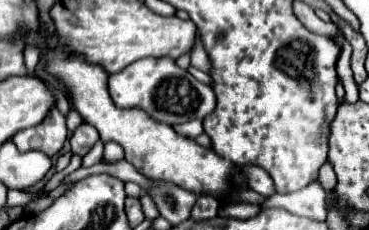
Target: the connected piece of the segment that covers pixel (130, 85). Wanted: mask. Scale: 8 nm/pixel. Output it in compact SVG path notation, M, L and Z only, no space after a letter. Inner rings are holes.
M139 59L109 77L109 95L121 109L143 109L157 123L177 125L203 119L215 109L215 93L209 85L197 81L189 71L171 59Z

